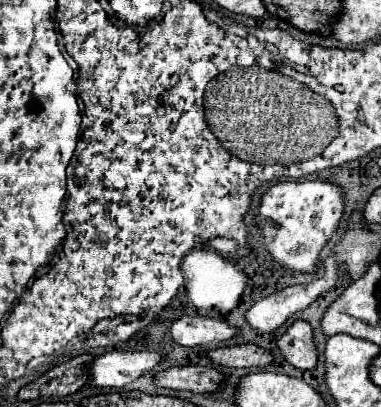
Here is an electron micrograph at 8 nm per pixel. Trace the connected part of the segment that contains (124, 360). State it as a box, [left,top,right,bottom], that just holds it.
[90,351,164,389]

